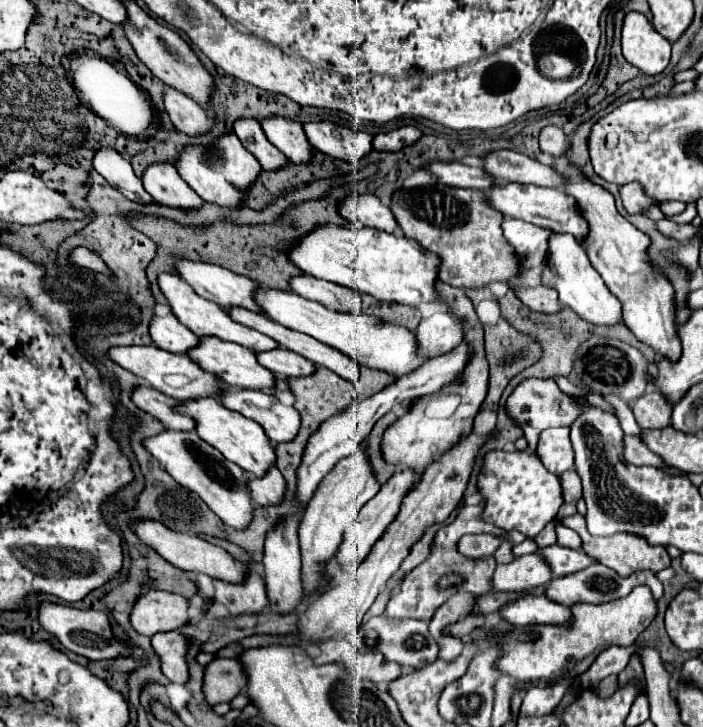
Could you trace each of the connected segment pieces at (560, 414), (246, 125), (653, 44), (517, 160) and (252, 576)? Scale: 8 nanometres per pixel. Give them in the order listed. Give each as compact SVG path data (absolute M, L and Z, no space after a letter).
M526 379L510 395L508 413L520 423L520 427L524 429L524 437L530 445L530 451L534 451L540 431L544 431L548 427L572 425L576 421L576 415L580 415L580 405L572 403L572 397L562 393L560 387L556 385L556 381L552 381L552 379Z
M240 119L238 123L234 123L234 131L238 135L238 139L242 141L242 145L260 161L262 169L266 171L278 171L282 167L286 167L290 161L286 159L286 155L282 151L278 151L264 135L262 127L258 121L254 119Z
M628 13L622 27L622 53L628 63L646 75L660 75L670 63L672 45L642 13Z
M516 151L488 153L484 157L484 169L496 179L506 179L510 183L532 183L552 189L560 189L564 185L564 177L552 167L546 167Z
M250 569L248 577L242 585L232 585L224 581L214 581L216 601L222 603L230 615L244 615L244 613L266 613L266 589L264 579Z

